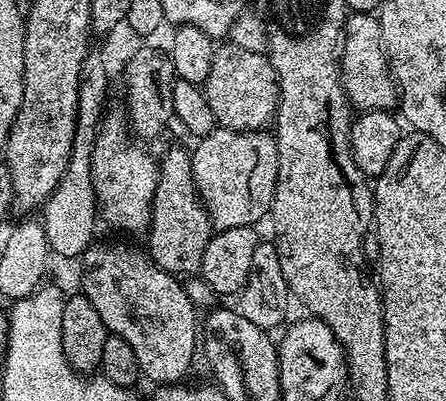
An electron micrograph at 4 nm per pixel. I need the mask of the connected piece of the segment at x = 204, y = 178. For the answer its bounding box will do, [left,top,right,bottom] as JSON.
[190,128,277,231]

